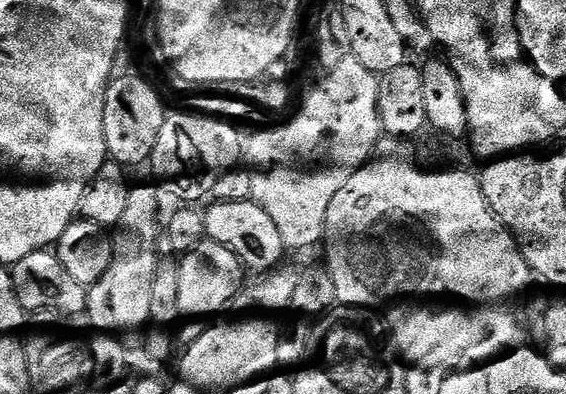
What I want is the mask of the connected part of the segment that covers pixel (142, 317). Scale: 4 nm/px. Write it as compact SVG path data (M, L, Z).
M133 186L128 192L126 201L126 213L118 225L120 236L115 236L113 242L113 255L110 269L112 275L103 274L98 282L92 288L89 288L85 298L85 312L88 311L88 317L91 323L96 327L97 332L116 335L118 331L134 331L145 324L148 325L151 320L152 307L152 289L154 288L155 273L158 265L156 226L160 219L156 214L160 211L160 199L156 196L156 191L152 187Z

